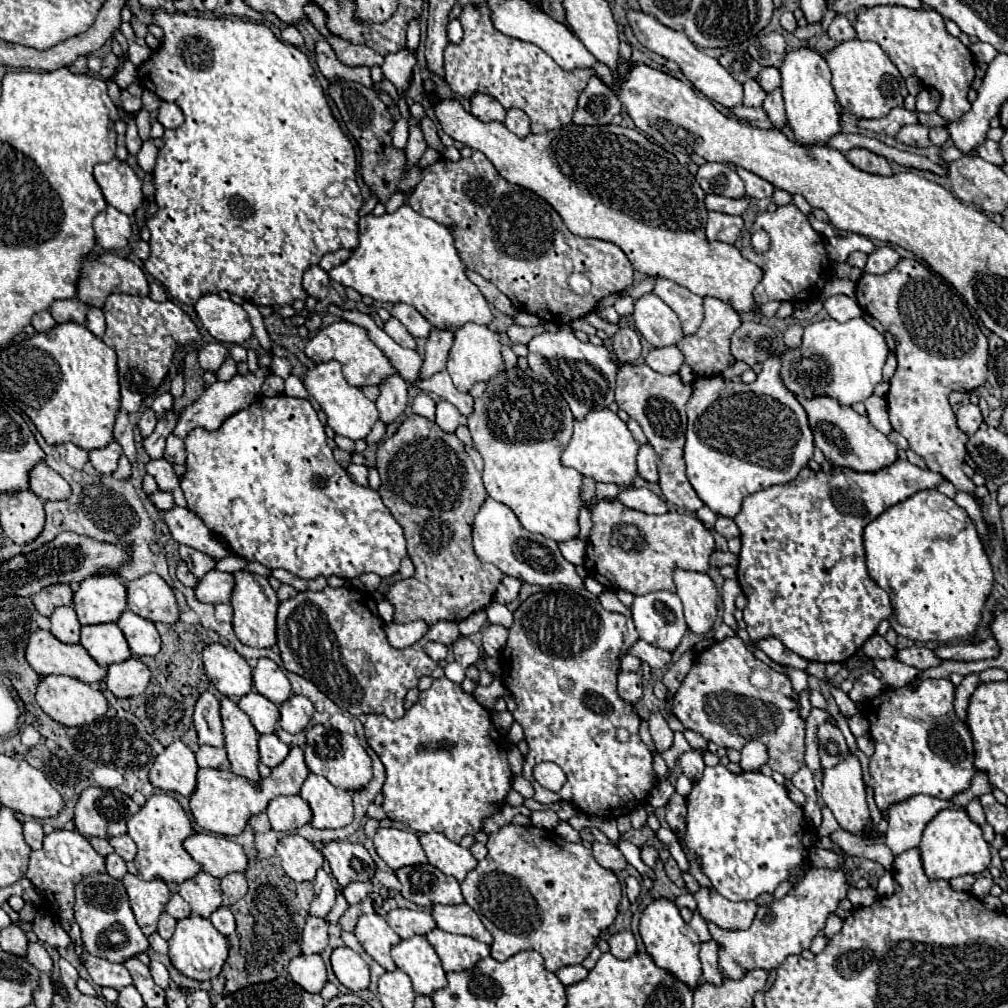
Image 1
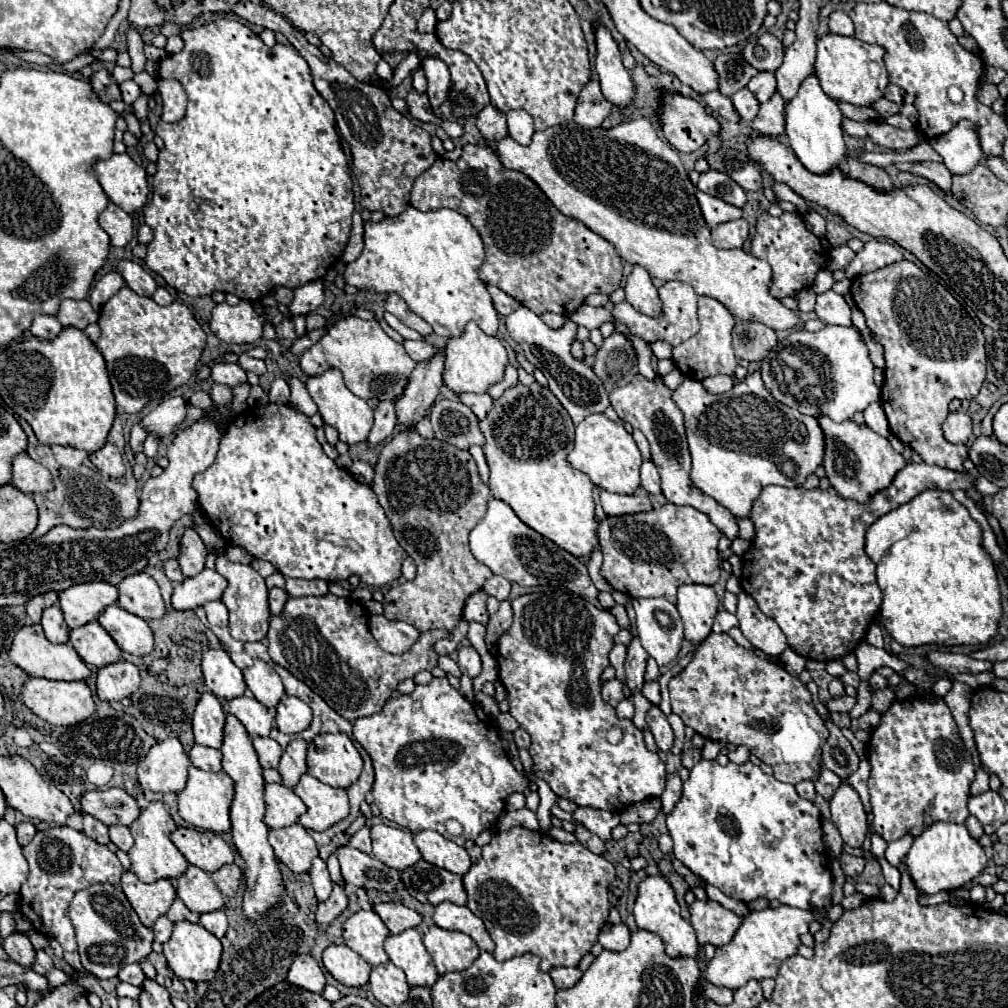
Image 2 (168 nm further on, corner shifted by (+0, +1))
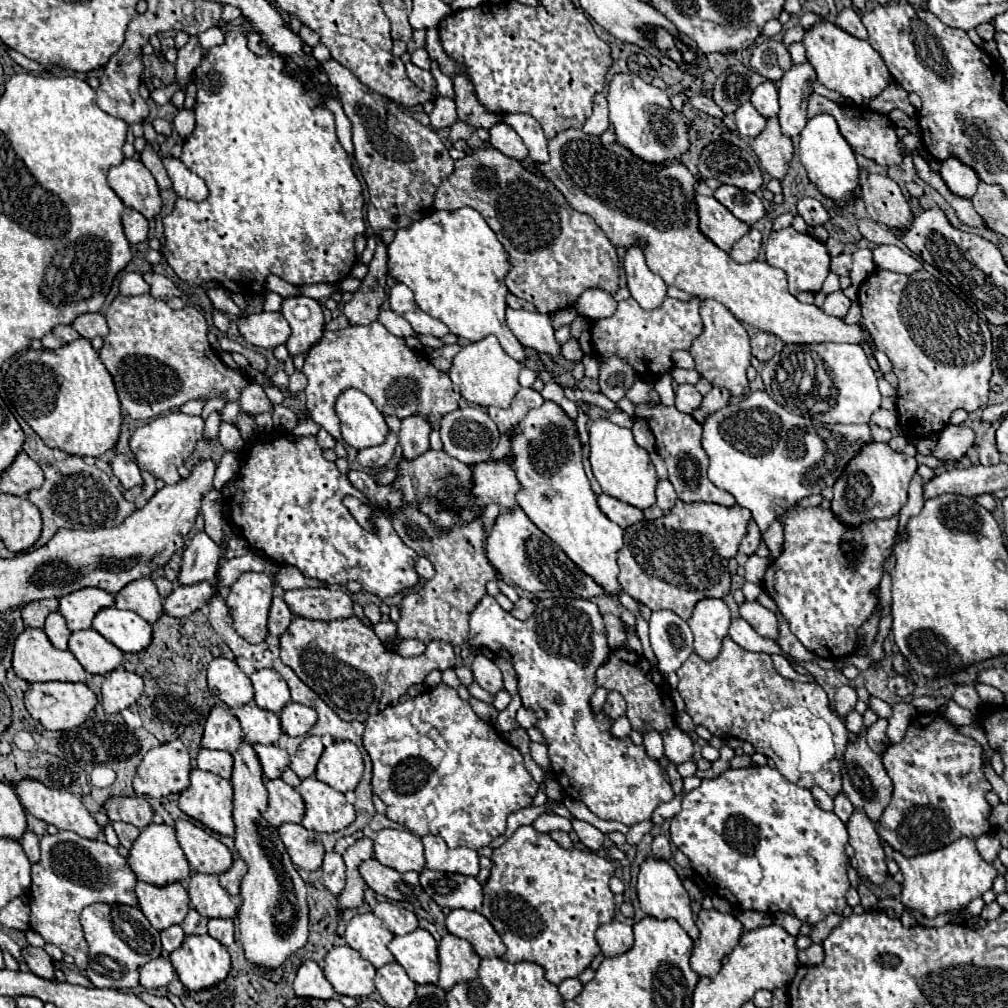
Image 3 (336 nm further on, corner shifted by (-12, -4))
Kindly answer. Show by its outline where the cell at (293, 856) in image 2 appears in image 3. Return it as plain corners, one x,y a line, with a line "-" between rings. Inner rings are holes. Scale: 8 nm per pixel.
294,823
280,825
278,833
296,867
306,871
320,869
324,859
324,845
320,841
320,833
308,831
302,825
294,825

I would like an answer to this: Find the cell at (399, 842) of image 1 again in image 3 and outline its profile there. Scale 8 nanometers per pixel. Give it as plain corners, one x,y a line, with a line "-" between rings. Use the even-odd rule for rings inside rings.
382,829
374,839
374,857
400,873
404,871
422,871
426,867
424,847
420,837
410,831

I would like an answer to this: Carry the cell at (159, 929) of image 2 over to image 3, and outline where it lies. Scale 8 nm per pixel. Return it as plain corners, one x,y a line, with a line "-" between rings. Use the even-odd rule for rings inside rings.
172,925
172,927
168,927
168,929
164,929
162,931
162,947
170,953
170,951
174,951
176,947
180,947
182,945
182,941
184,941
184,931
182,931
182,927
180,925

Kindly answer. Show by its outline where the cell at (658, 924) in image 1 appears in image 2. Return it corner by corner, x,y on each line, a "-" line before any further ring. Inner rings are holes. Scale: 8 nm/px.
646,876
638,884
638,896
634,902
632,910
638,928
650,930
660,934
660,938
666,944
666,954
668,956
696,956
698,954
698,942
696,942
696,932
694,928
680,916
680,906
676,902
672,886
664,880
664,876

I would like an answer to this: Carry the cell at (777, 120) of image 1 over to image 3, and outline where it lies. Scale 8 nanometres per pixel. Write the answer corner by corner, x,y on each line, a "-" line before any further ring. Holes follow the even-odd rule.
778,117
768,119
766,129
756,139
752,139
752,149
766,173
770,173
774,179
782,179
786,175
794,145
792,139
782,133

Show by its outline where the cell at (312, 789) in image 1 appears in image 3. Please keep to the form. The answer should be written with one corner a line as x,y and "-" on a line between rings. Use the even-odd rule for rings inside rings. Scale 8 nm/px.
308,777
300,783
298,791
306,803
306,815
302,825
318,833
334,833
348,827
356,819
354,805
350,805
344,793
332,789
330,785

